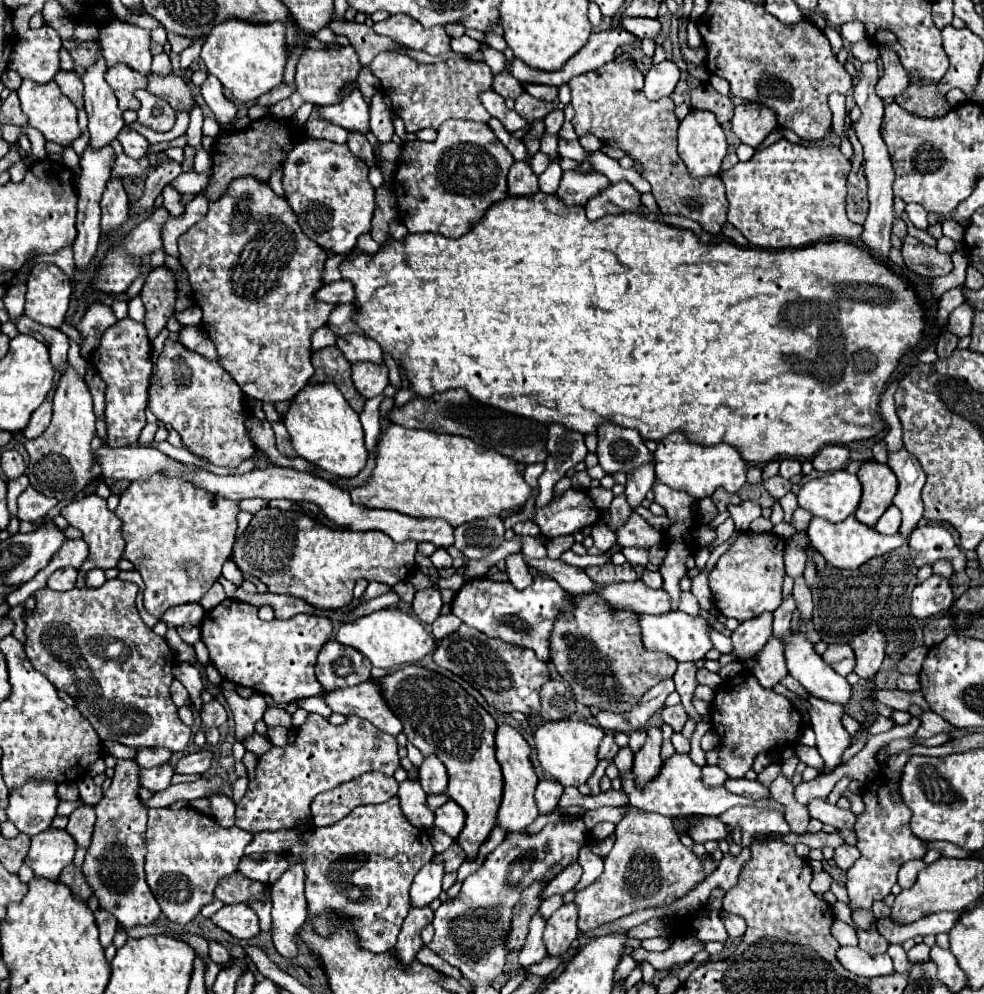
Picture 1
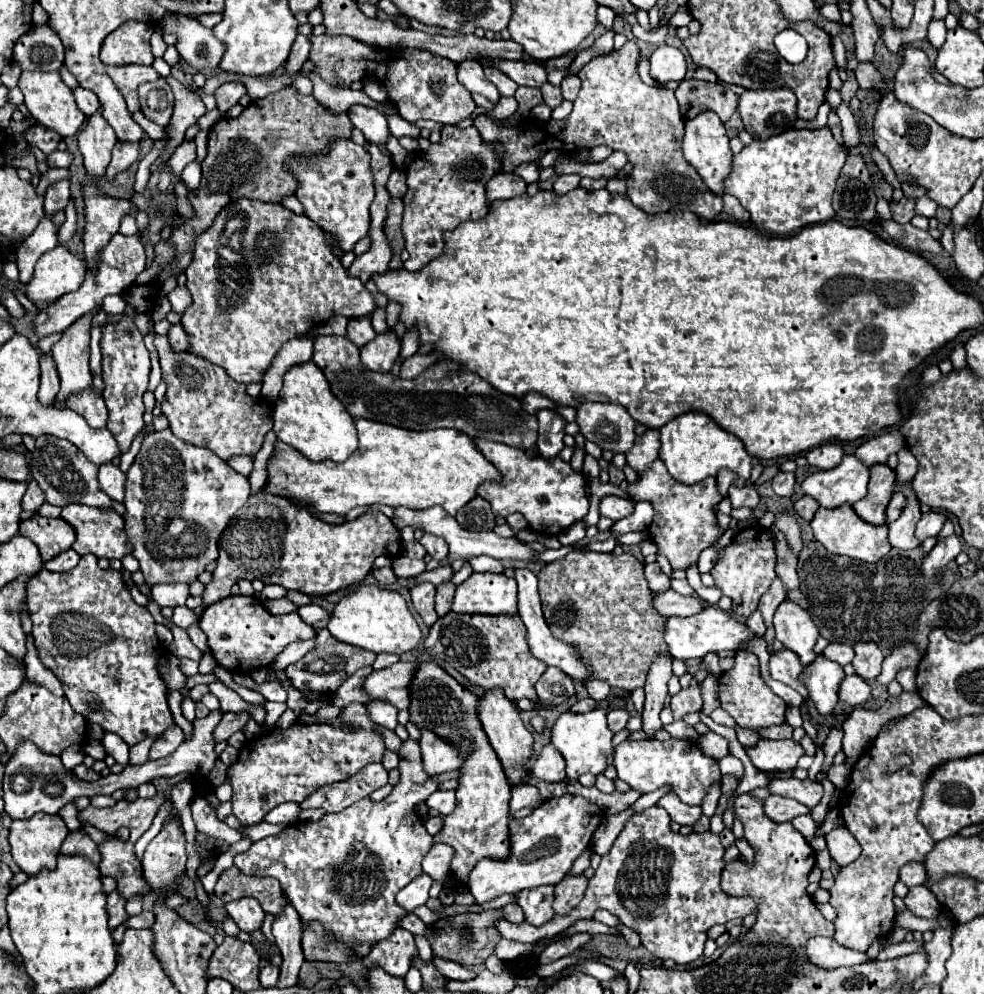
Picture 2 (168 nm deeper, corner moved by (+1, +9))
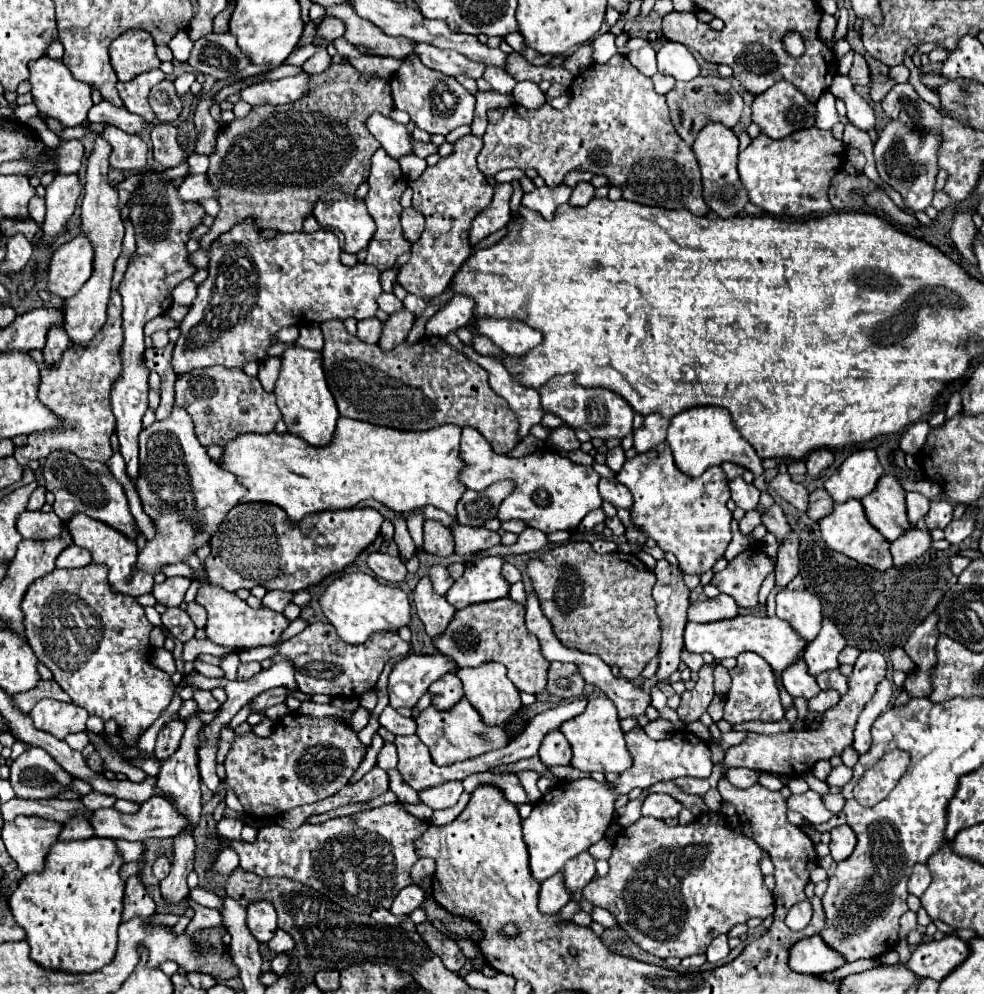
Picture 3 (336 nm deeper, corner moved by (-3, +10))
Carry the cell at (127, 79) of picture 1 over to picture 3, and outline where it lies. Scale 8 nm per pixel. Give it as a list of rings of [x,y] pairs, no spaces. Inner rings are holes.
[[[148,70],[138,74],[134,80],[128,82],[118,82],[118,92],[120,98],[124,100],[124,106],[128,112],[140,116],[146,122],[152,122],[156,116],[148,104],[148,94],[154,84],[162,82],[166,74],[162,70]]]

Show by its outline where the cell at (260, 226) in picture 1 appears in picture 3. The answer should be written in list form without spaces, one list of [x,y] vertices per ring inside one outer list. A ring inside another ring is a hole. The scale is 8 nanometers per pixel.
[[[248,216],[246,220],[234,224],[232,230],[228,230],[226,234],[222,234],[218,240],[214,240],[208,248],[208,254],[210,254],[210,264],[208,264],[208,278],[198,286],[198,296],[194,300],[194,304],[190,306],[186,318],[180,322],[180,338],[176,342],[176,348],[174,348],[174,358],[172,358],[172,366],[174,366],[174,372],[180,376],[192,368],[202,368],[202,366],[226,366],[226,368],[244,368],[248,362],[264,362],[268,358],[268,348],[276,344],[276,334],[286,328],[286,326],[312,326],[312,324],[322,324],[322,322],[328,322],[328,320],[344,320],[344,318],[356,318],[356,320],[364,320],[364,318],[372,318],[376,316],[376,310],[378,310],[378,304],[376,304],[376,298],[382,294],[382,288],[380,288],[380,270],[376,268],[370,268],[366,264],[356,264],[356,266],[344,266],[340,262],[340,244],[338,244],[338,238],[332,230],[328,228],[320,228],[318,232],[278,232],[276,236],[272,238],[264,238],[262,236],[262,228],[256,224],[256,220],[252,216]]]

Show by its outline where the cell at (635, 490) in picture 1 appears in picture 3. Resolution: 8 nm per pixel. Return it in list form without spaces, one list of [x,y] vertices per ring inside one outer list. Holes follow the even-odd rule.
[[[658,414],[646,416],[642,428],[634,430],[634,450],[638,454],[642,454],[642,452],[648,452],[648,450],[656,448],[658,444],[662,444],[666,440],[668,424],[670,424],[670,420],[658,416]]]

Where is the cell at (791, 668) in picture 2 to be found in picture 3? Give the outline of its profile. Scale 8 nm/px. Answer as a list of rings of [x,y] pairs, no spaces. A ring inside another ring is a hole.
[[[798,658],[794,664],[790,664],[782,672],[782,682],[784,682],[784,688],[788,690],[790,696],[802,696],[802,698],[810,700],[820,692],[816,680],[810,678],[810,674],[808,674],[804,658]]]

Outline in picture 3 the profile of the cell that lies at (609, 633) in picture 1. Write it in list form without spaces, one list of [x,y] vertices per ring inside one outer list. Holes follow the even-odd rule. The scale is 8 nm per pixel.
[[[572,540],[564,546],[548,550],[544,556],[528,562],[528,574],[534,590],[542,600],[542,612],[552,622],[556,636],[568,646],[584,652],[596,652],[608,666],[618,666],[620,676],[638,680],[646,664],[658,654],[660,644],[660,618],[652,600],[654,574],[634,554],[610,552],[598,554],[586,540]]]

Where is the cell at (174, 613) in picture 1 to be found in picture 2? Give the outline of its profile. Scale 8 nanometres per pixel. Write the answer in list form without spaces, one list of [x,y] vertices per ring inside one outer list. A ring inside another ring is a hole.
[[[152,585],[152,597],[160,607],[178,607],[188,599],[188,585]]]

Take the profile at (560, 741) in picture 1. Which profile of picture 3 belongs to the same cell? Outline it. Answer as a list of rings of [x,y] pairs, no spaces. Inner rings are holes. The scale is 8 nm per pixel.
[[[590,698],[584,714],[566,720],[560,728],[560,732],[566,736],[566,740],[572,746],[572,766],[582,772],[624,772],[630,768],[632,758],[624,742],[624,732],[620,728],[620,718],[616,714],[616,708],[612,700],[608,698]]]

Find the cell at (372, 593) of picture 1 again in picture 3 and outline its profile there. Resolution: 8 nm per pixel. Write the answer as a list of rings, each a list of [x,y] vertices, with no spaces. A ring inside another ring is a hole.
[[[382,552],[370,554],[370,556],[368,556],[368,566],[370,566],[372,572],[376,574],[376,578],[382,578],[382,580],[392,582],[392,584],[404,580],[404,576],[406,576],[404,560],[392,558],[392,556],[382,554]]]

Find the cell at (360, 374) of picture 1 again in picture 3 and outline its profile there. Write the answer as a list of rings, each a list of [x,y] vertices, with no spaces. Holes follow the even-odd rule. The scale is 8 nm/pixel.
[[[406,308],[396,312],[396,314],[392,314],[388,318],[388,322],[384,322],[384,330],[382,330],[382,336],[378,340],[378,346],[384,352],[396,348],[398,344],[402,344],[406,340],[406,336],[412,330],[412,326],[414,326],[414,314],[408,312]]]

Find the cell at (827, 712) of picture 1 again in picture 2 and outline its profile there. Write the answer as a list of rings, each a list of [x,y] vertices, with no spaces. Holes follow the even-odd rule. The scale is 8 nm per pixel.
[[[818,655],[812,665],[808,665],[800,681],[808,687],[810,699],[814,701],[820,715],[832,715],[838,703],[838,685],[844,679],[842,665],[828,661],[824,655]]]

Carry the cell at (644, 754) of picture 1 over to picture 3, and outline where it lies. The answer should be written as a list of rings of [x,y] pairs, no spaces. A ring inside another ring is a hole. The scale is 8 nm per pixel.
[[[658,560],[656,568],[656,584],[652,590],[652,596],[658,604],[658,616],[662,620],[662,642],[660,642],[660,650],[658,650],[658,670],[656,670],[656,678],[658,682],[668,682],[668,678],[678,670],[680,664],[680,654],[682,654],[682,628],[686,626],[686,608],[688,608],[688,596],[690,590],[684,586],[682,580],[682,572],[678,568],[674,568],[672,564],[668,564],[666,560]]]

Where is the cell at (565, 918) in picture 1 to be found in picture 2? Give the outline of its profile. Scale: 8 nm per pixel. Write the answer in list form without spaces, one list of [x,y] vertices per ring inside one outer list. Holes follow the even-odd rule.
[[[566,875],[558,885],[556,885],[556,899],[554,899],[554,911],[558,915],[564,915],[572,911],[584,897],[588,879],[584,875]]]

